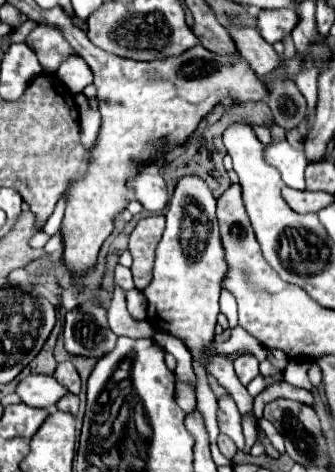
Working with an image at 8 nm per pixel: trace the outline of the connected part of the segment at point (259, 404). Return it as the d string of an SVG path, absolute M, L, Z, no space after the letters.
M275 382L271 384L267 390L263 390L259 396L255 396L255 416L261 418L263 416L263 408L265 404L273 402L273 400L279 400L279 398L289 398L289 400L297 400L301 404L307 404L307 406L313 406L313 394L311 392L305 392L305 390L299 390L299 388L293 388L291 384L287 382Z

